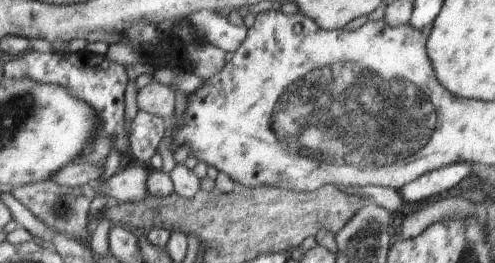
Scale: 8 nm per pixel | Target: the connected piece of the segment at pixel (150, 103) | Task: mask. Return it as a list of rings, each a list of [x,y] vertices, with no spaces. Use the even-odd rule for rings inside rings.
[[[153,80],[151,84],[138,89],[138,110],[164,119],[174,116],[175,94],[167,86]]]

